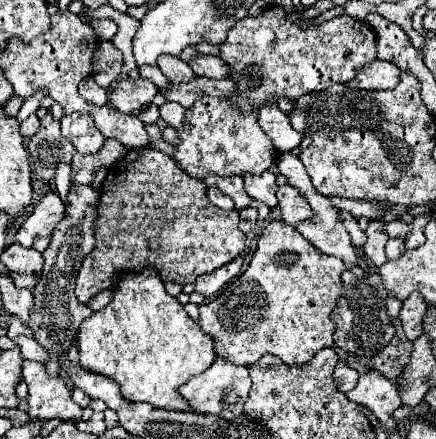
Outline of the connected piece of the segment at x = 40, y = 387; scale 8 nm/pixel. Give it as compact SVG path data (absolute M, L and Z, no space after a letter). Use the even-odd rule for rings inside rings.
M25 360L23 380L29 386L29 422L47 422L51 418L59 418L61 422L73 422L75 418L81 418L83 408L73 402L71 390L65 386L63 378L49 378L43 364Z

